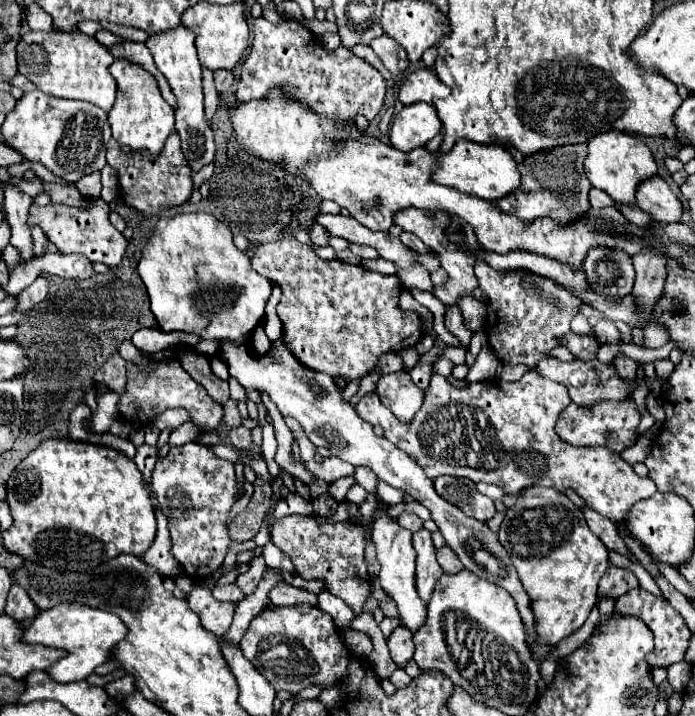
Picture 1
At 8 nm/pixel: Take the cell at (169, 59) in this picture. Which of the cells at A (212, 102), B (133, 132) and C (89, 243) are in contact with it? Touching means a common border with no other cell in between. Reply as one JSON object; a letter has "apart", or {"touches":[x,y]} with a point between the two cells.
{"A":{"touches":[203,96]},"B":{"touches":[174,120]},"C":"apart"}

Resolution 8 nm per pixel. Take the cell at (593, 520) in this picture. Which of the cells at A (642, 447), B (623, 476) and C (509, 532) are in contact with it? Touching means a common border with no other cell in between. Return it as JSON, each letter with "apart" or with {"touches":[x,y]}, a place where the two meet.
{"A":"apart","B":{"touches":[600,513]},"C":{"touches":[592,532]}}

